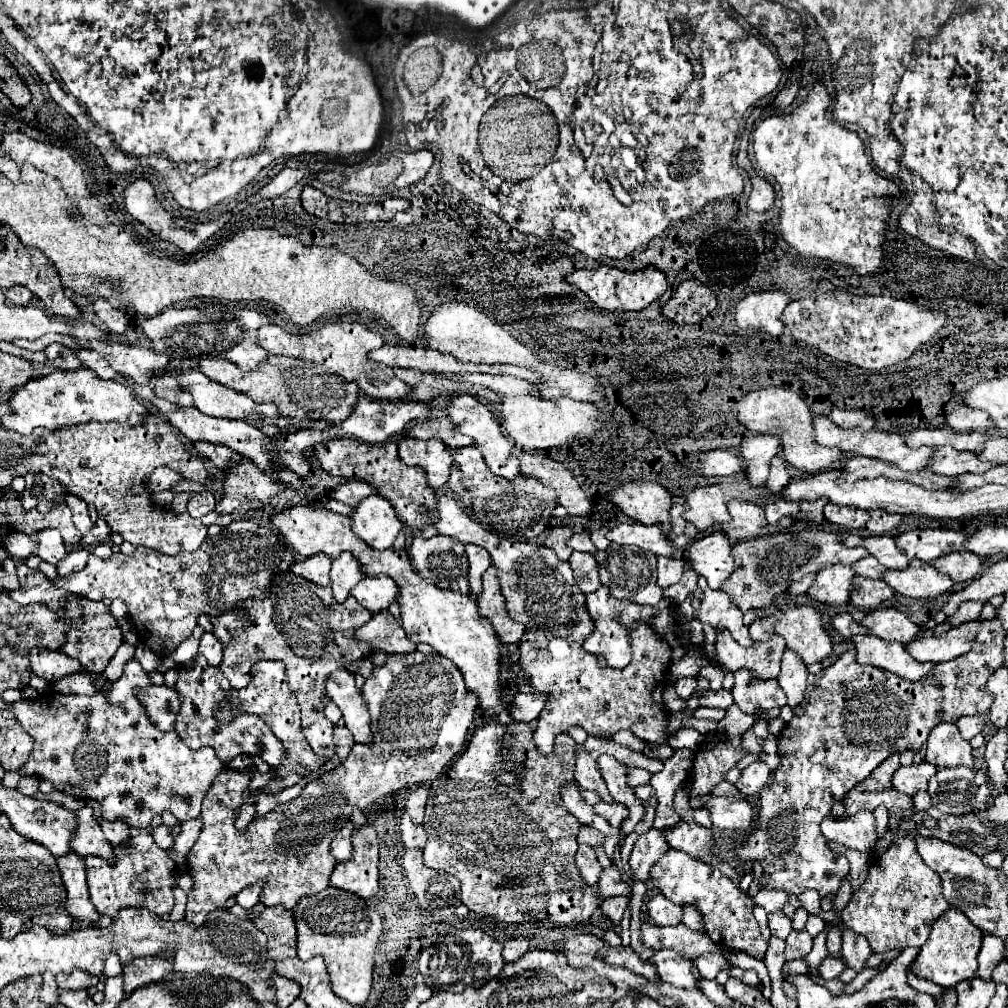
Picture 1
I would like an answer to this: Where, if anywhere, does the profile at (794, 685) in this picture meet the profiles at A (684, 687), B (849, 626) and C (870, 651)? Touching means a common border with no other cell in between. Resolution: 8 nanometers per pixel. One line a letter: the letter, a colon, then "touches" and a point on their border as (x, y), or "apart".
A: apart
B: apart
C: apart

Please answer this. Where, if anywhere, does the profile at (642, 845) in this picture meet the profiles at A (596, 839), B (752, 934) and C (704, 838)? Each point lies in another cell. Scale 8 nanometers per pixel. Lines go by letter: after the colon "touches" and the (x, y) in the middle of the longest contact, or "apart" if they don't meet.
A: apart
B: touches (655, 862)
C: touches (665, 839)

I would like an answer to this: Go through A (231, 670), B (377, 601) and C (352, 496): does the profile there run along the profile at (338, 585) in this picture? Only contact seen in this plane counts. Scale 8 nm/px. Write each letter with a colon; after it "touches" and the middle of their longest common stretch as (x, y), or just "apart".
A: touches (335, 599)
B: touches (355, 585)
C: apart

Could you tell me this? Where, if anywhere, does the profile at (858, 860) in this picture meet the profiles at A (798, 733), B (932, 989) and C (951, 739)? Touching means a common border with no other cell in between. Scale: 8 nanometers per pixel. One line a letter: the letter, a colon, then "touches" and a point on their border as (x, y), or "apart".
A: touches (843, 854)
B: apart
C: apart

